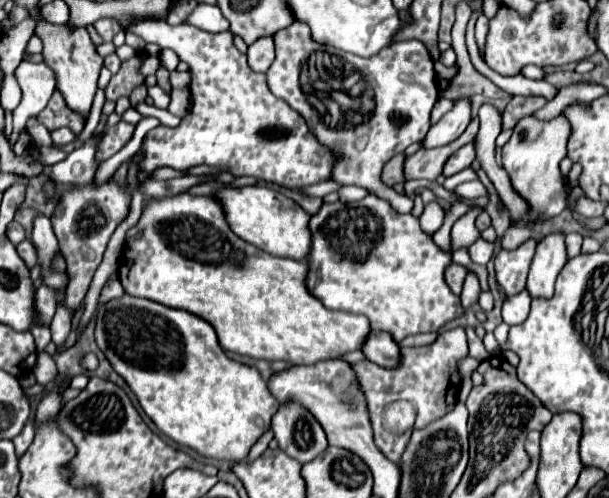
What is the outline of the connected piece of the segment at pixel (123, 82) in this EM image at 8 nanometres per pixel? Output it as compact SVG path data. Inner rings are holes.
M137 54L129 62L121 64L119 74L113 76L107 86L107 100L109 102L119 100L121 96L129 96L133 92L133 88L137 88L145 82L145 76L141 74L143 60L145 60L145 54Z

